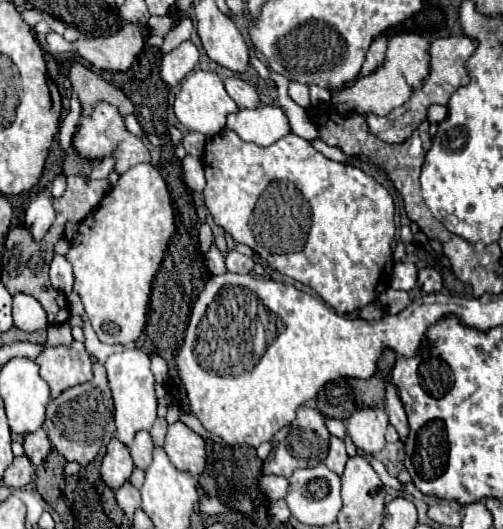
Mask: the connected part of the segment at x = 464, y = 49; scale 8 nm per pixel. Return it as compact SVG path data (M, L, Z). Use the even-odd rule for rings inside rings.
M449 36L449 38L437 38L437 40L433 40L431 46L429 46L431 70L429 70L429 76L423 82L423 86L421 88L413 88L411 98L403 106L391 110L385 116L365 114L369 130L377 138L381 138L383 142L387 142L387 144L401 144L401 142L405 142L417 130L417 126L425 120L427 108L431 104L447 104L449 98L451 98L451 94L457 88L461 88L461 86L465 86L469 82L469 74L465 70L465 62L469 60L469 56L473 54L475 48L477 48L477 42L473 42L471 38L465 38L465 36Z

